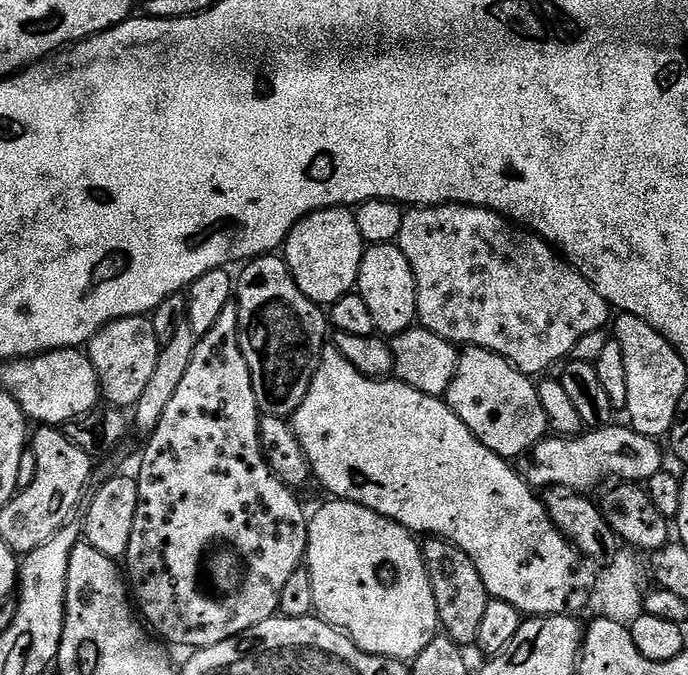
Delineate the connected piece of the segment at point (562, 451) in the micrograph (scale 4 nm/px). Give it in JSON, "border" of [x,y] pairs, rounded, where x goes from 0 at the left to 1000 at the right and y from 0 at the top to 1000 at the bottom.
{"border":[[[891,625],[882,634],[862,634],[836,649],[802,643],[783,652],[773,668],[760,677],[762,710],[779,726],[823,723],[827,729],[855,732],[859,723],[869,721],[876,711],[940,714],[951,708],[951,702],[967,698],[967,665],[961,653],[951,646],[927,643],[919,633],[903,628]]]}

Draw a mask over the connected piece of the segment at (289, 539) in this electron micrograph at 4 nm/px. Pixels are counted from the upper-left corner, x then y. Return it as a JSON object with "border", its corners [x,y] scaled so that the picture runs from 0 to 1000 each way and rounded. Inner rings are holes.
{"border":[[[336,449],[328,453],[328,459],[323,459],[323,465],[317,465],[317,477],[311,477],[311,483],[305,483],[305,489],[299,489],[299,495],[286,502],[281,530],[276,532],[276,542],[272,544],[270,554],[266,556],[265,566],[260,567],[257,578],[254,578],[251,590],[243,597],[241,607],[237,609],[235,619],[230,625],[228,634],[222,637],[219,646],[214,647],[211,658],[215,659],[211,661],[209,671],[203,676],[203,699],[201,698],[201,710],[198,713],[198,719],[201,720],[201,761],[195,761],[195,785],[189,790],[189,809],[186,810],[186,821],[183,825],[183,834],[186,834],[186,841],[183,836],[183,859],[189,867],[189,877],[195,884],[195,895],[201,902],[202,911],[208,914],[214,929],[219,932],[234,950],[246,948],[250,954],[263,954],[265,959],[273,960],[272,963],[304,960],[317,951],[328,951],[337,942],[344,942],[358,933],[363,933],[369,927],[375,927],[375,921],[395,917],[397,913],[406,908],[406,887],[410,886],[410,874],[414,873],[416,861],[422,858],[423,852],[433,846],[439,831],[443,828],[448,816],[449,766],[445,763],[445,759],[442,764],[442,753],[436,748],[435,738],[430,736],[435,733],[432,733],[426,724],[420,723],[419,719],[408,714],[398,702],[395,692],[390,687],[390,679],[384,668],[384,656],[378,652],[379,621],[381,612],[375,601],[375,590],[369,590],[369,572],[366,570],[366,561],[363,560],[363,542],[358,542],[358,530],[352,524],[352,513],[349,511],[346,459],[343,458],[342,449]]]}

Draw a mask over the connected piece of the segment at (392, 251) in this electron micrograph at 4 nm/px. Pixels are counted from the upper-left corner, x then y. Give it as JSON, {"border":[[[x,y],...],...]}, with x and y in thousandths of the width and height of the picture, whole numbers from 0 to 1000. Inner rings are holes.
{"border":[[[580,360],[542,361],[531,366],[526,394],[520,394],[516,431],[538,458],[547,492],[554,499],[577,498],[606,479],[608,436],[602,400],[590,376],[584,376]]]}

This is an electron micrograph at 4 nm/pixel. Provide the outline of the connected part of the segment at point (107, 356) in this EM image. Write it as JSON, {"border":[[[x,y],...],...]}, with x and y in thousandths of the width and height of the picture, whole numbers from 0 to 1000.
{"border":[[[214,467],[180,468],[147,486],[125,511],[128,535],[142,554],[147,588],[166,604],[186,607],[198,600],[224,556],[234,514]]]}

